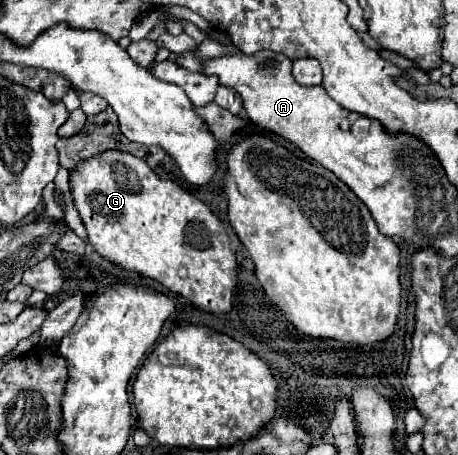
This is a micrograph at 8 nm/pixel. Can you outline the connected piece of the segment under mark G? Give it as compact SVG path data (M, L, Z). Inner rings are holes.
M103 152L103 156L83 162L71 174L71 196L87 228L89 242L103 258L123 270L133 270L157 280L167 290L183 296L191 306L203 312L231 312L237 292L239 262L229 246L229 234L221 220L185 188L157 178L145 160L127 152Z

